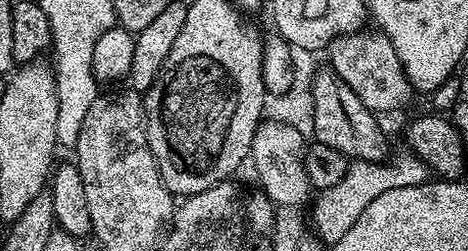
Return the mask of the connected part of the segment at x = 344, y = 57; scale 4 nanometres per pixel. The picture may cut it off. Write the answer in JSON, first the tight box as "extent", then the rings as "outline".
{"extent":[327,32,413,113],"outline":[[[355,32],[335,39],[327,48],[331,59],[329,65],[339,79],[344,79],[355,90],[357,97],[361,97],[369,110],[376,113],[395,111],[410,101],[413,88],[407,75],[403,73],[403,66],[392,43],[386,36],[373,33]]]}

